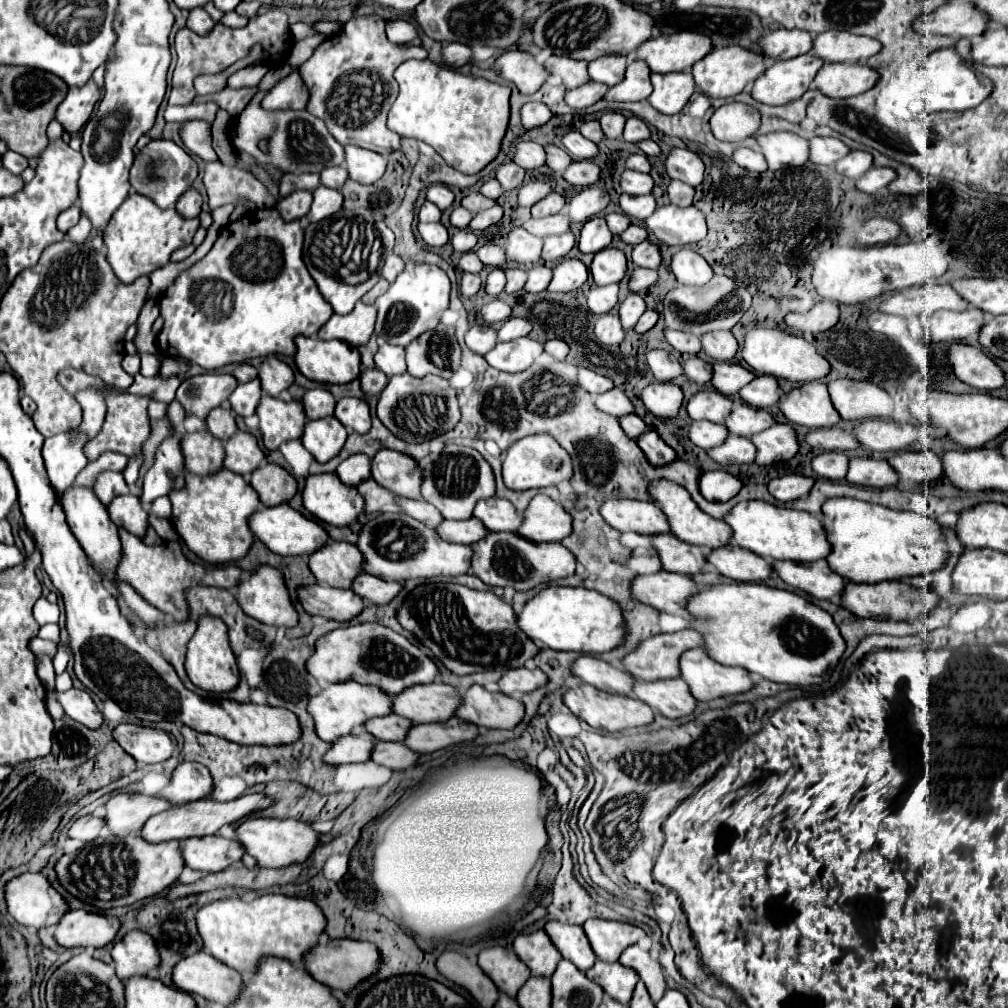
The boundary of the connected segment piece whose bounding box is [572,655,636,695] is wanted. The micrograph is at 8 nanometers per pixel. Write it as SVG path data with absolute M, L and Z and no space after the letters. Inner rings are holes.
M582 655L574 665L572 673L580 677L584 683L594 685L600 691L606 693L618 693L618 695L630 695L632 693L632 675L628 675L622 669L616 669L608 665L606 661L592 657L592 655Z

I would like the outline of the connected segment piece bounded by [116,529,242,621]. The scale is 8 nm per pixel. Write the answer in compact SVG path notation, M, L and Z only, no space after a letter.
M120 529L120 539L122 539L122 551L124 557L118 563L116 569L116 579L130 583L148 603L158 607L162 613L174 617L176 621L184 621L190 615L188 601L184 597L184 591L196 585L202 587L220 587L220 589L232 589L240 583L240 567L236 565L226 565L226 567L202 567L198 563L192 563L184 557L182 547L178 541L168 541L164 545L146 545L142 539L136 535Z

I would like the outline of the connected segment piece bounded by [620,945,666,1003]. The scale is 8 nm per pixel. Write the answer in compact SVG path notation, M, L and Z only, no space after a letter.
M630 945L622 953L620 963L634 969L640 975L640 979L648 987L648 993L654 1003L658 1003L662 999L662 995L666 993L666 981L662 975L662 967L656 959L650 957L648 951L642 951L638 945Z

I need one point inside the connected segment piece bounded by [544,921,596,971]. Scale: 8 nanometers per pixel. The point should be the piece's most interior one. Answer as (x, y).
(570, 940)

